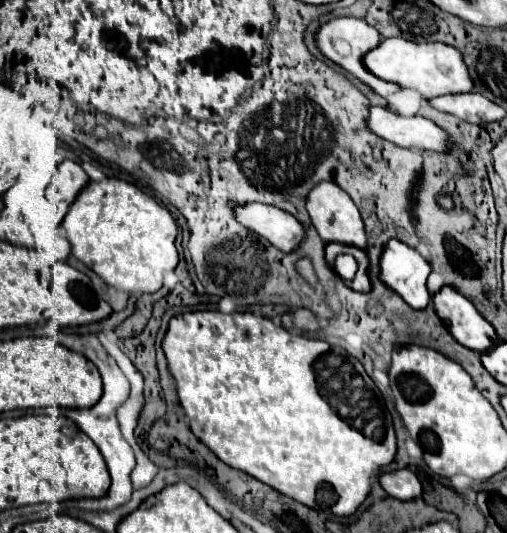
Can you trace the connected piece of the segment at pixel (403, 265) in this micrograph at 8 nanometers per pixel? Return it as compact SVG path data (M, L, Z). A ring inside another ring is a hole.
M389 239L381 253L379 279L393 289L413 309L425 309L431 301L427 291L427 277L431 273L429 261L413 247L399 239Z

